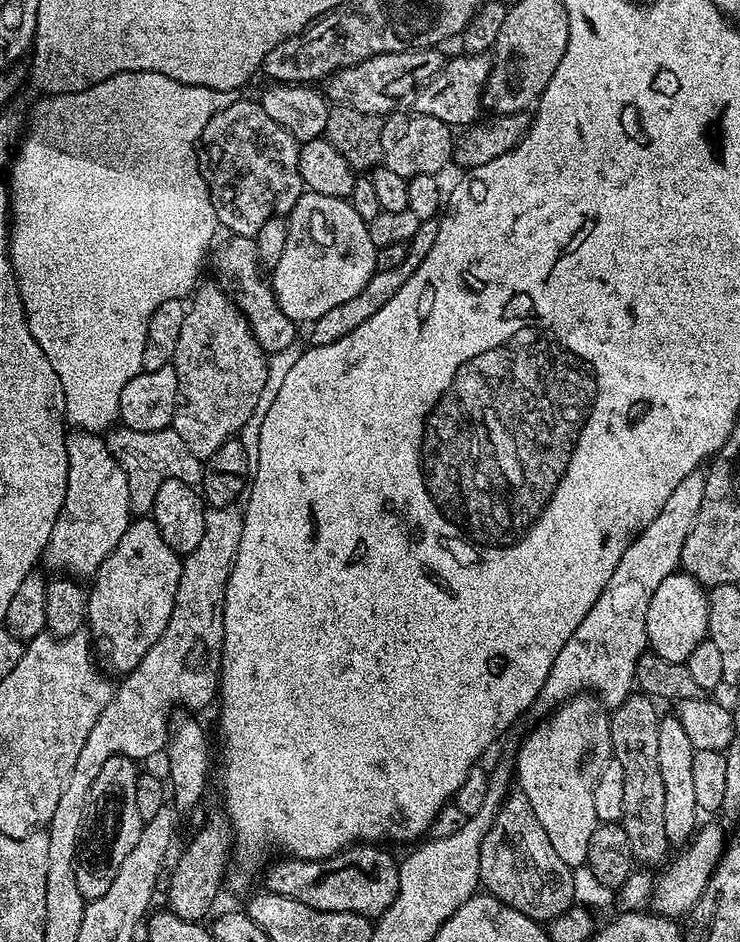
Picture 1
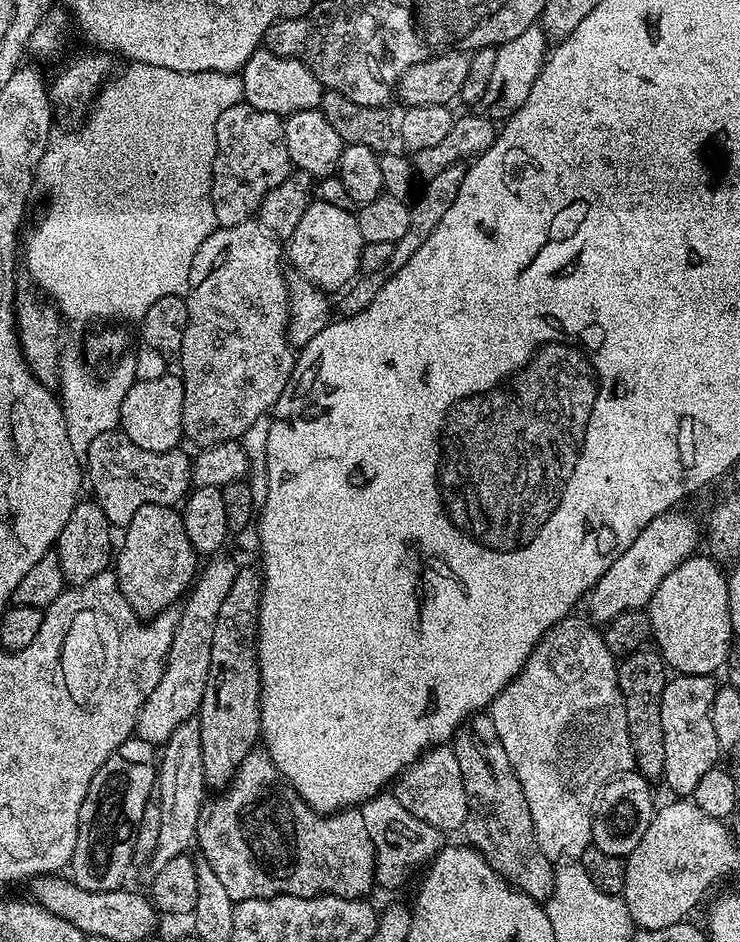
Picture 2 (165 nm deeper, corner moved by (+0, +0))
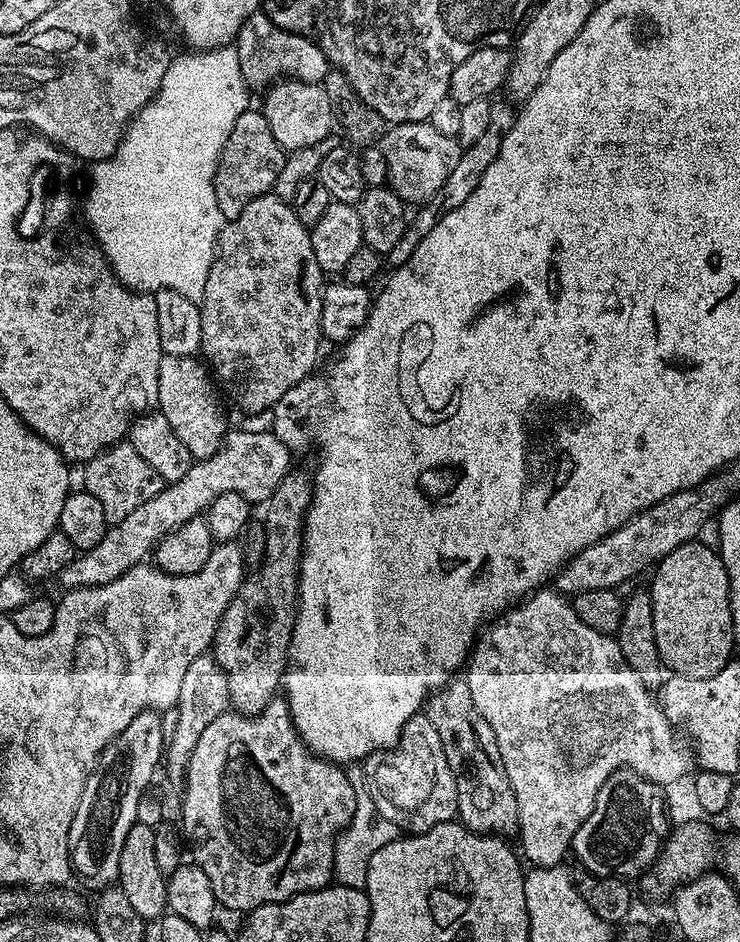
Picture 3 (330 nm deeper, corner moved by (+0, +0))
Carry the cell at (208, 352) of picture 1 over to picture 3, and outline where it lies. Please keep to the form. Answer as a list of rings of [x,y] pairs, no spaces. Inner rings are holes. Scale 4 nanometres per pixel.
[[[274,194],[259,196],[254,198],[238,214],[238,218],[227,221],[220,230],[220,237],[216,239],[216,257],[212,259],[210,266],[210,278],[206,278],[206,294],[198,301],[200,305],[200,317],[202,318],[202,342],[200,352],[210,369],[215,383],[225,392],[232,395],[232,400],[241,408],[241,413],[267,412],[298,382],[302,382],[307,376],[313,375],[317,371],[316,359],[320,356],[320,344],[322,345],[322,333],[320,323],[322,322],[322,298],[324,296],[324,286],[326,283],[326,273],[318,266],[318,258],[314,258],[314,246],[312,245],[312,234],[309,225],[299,220],[289,201],[278,198]]]

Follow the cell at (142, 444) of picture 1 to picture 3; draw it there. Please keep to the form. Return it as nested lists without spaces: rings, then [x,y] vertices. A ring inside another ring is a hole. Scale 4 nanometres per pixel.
[[[121,442],[105,448],[93,460],[87,461],[83,468],[83,487],[94,494],[98,502],[102,502],[104,517],[108,519],[109,525],[122,522],[122,518],[126,518],[130,510],[142,506],[142,502],[150,502],[150,498],[154,498],[154,494],[158,494],[162,487],[160,476],[150,466],[150,462],[146,462],[146,458],[142,458],[138,450],[134,450],[131,442]]]

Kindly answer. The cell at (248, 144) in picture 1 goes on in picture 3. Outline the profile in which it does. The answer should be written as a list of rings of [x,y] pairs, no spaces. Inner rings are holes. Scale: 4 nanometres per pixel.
[[[249,110],[240,115],[230,130],[230,138],[226,138],[226,148],[220,153],[214,173],[216,205],[225,221],[238,218],[254,198],[269,195],[275,189],[285,155],[274,134],[270,134],[270,122],[266,122],[263,111]]]

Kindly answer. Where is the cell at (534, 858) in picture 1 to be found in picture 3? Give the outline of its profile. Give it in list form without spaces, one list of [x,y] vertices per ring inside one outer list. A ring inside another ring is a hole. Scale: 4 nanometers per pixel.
[[[453,678],[444,687],[435,689],[426,701],[426,715],[442,738],[446,762],[450,762],[454,774],[459,823],[472,832],[495,834],[501,838],[515,837],[520,827],[518,798],[514,798],[514,786],[510,786],[510,778],[506,778],[506,766],[502,754],[498,754],[494,730],[490,722],[478,714],[478,706],[474,706],[474,698],[470,698],[467,679]]]

